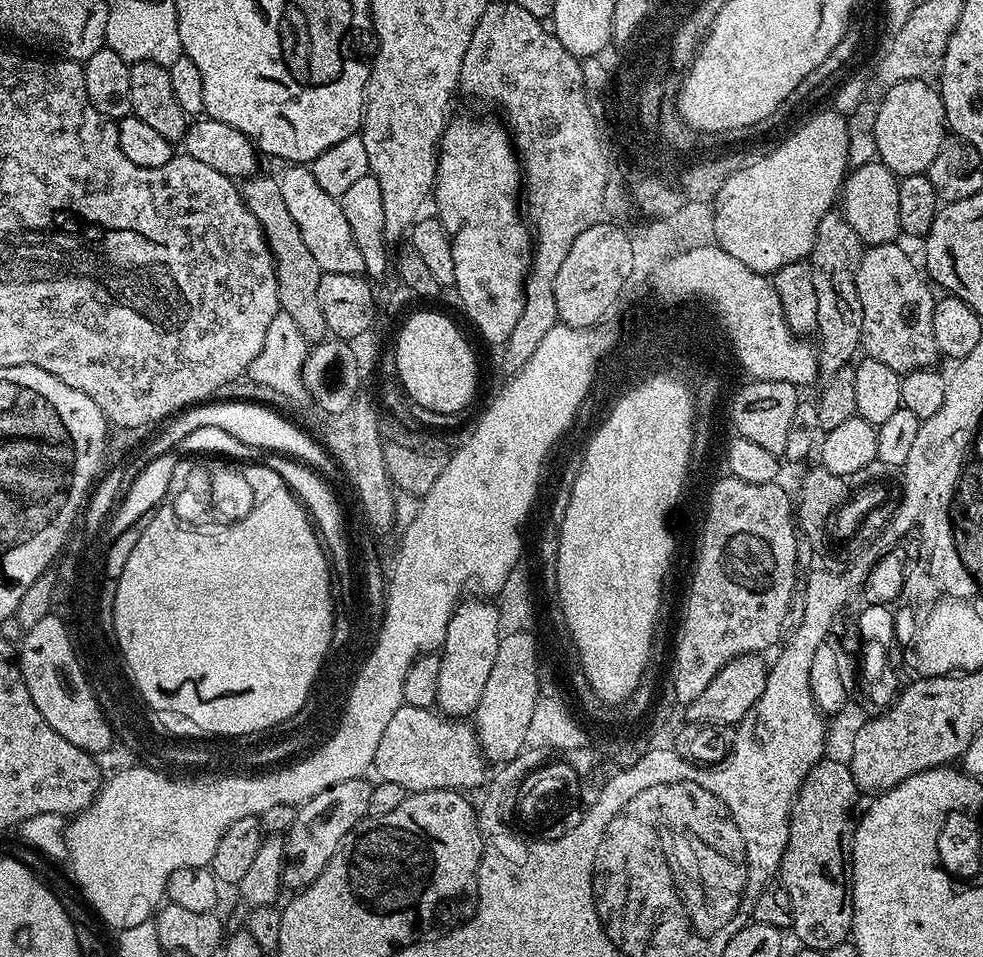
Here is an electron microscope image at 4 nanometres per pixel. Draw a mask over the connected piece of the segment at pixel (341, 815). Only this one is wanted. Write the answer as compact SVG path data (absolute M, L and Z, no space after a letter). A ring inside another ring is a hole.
M367 779L338 782L338 786L330 786L322 790L322 794L314 794L299 809L300 812L292 820L286 831L284 841L284 882L285 889L299 890L326 870L330 858L339 850L340 844L349 832L369 815L372 807L372 784Z

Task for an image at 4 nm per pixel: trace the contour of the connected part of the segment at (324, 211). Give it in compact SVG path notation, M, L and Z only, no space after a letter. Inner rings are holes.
M294 164L285 169L278 176L282 198L286 198L286 206L290 209L294 222L298 222L302 239L306 241L310 254L314 254L314 262L318 262L321 273L361 275L364 272L362 253L358 250L358 242L354 242L354 234L346 222L346 214L342 214L339 199L326 194L326 190L318 186L311 167Z

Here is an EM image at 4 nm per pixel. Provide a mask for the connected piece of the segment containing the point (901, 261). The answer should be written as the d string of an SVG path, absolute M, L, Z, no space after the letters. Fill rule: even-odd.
M893 242L865 247L856 284L862 304L860 343L863 351L868 351L865 352L867 359L886 362L886 366L903 374L913 372L915 368L930 368L937 363L938 353L934 342L934 306L937 297L932 296L933 289L918 264L916 269L915 262L898 245Z

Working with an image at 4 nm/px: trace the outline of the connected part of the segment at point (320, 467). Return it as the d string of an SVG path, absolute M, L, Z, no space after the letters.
M253 400L246 402L204 402L195 405L184 412L173 415L168 421L165 421L160 431L154 438L149 439L143 446L148 450L148 463L160 457L161 455L171 453L177 449L186 435L192 434L194 430L203 428L203 426L213 426L220 430L225 430L228 434L233 434L240 442L246 442L252 448L264 450L266 452L281 453L286 457L301 460L306 466L314 469L321 475L330 477L337 474L338 465L330 453L325 450L319 441L310 435L304 428L298 428L294 423L286 420L278 414L273 407L257 403Z

